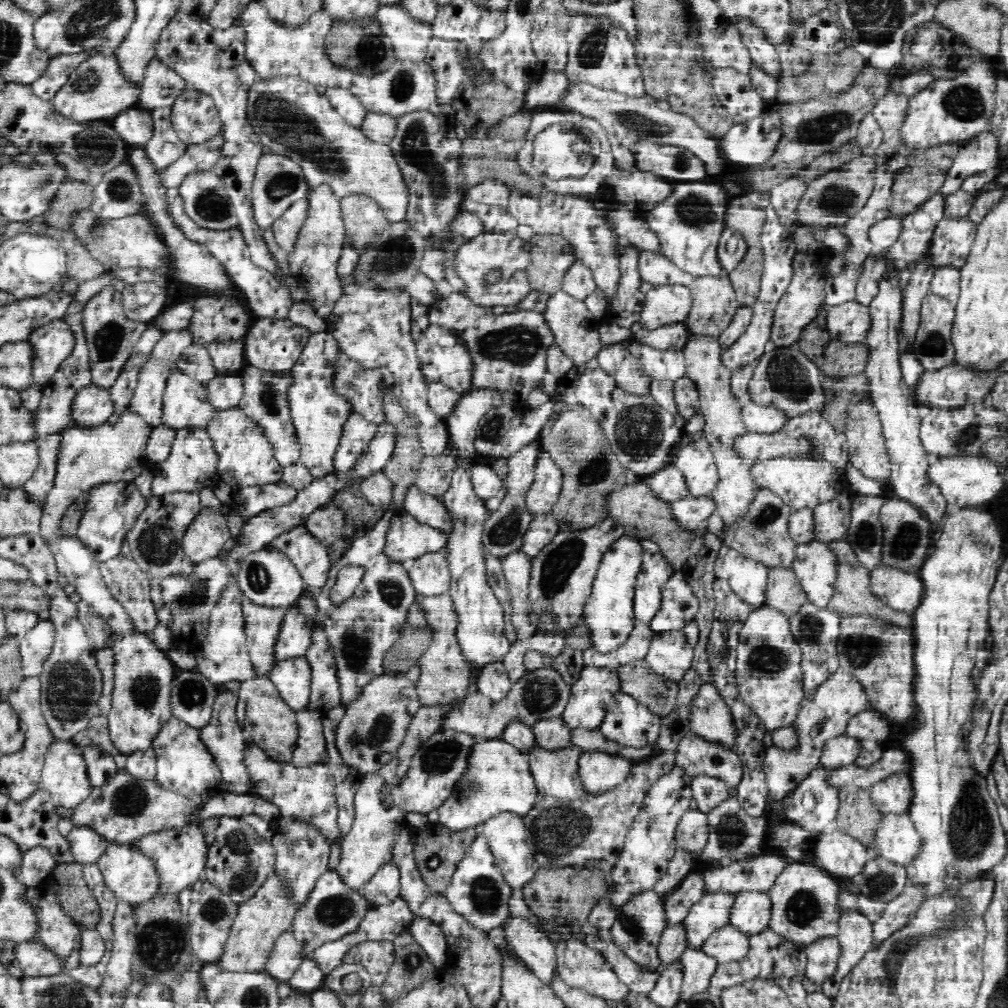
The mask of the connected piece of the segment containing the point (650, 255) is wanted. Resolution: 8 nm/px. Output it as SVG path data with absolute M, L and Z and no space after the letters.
M636 251L637 271L639 279L650 286L666 286L683 284L689 286L694 275L680 270L667 258L656 251Z

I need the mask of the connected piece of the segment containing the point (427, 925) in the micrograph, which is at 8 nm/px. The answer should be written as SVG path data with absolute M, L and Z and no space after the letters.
M417 916L410 930L437 966L441 967L448 961L446 933L432 918Z

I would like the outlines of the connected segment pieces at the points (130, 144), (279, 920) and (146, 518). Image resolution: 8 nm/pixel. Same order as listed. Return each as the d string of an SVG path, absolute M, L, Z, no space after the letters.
M130 106L110 122L126 146L126 152L144 151L153 135L153 120L144 109Z
M270 871L262 886L252 895L252 898L246 899L242 904L237 905L237 916L234 920L230 938L226 942L224 954L218 961L220 966L231 971L265 971L265 964L273 949L276 937L287 931L292 931L293 921L299 910L299 904L294 899L294 891L290 891L290 878L283 875L280 871Z
M199 492L170 494L162 498L158 510L147 506L138 517L134 530L129 534L130 557L139 566L144 579L148 582L150 602L159 624L167 626L171 617L161 596L162 580L168 575L189 573L195 565L193 559L183 551L182 537L186 527L196 518L201 508L202 500Z

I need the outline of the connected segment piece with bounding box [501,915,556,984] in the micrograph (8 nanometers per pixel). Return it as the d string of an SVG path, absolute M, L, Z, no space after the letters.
M506 916L501 924L505 941L511 949L542 979L546 982L549 979L551 970L555 966L555 945L530 918L520 918L520 916Z

